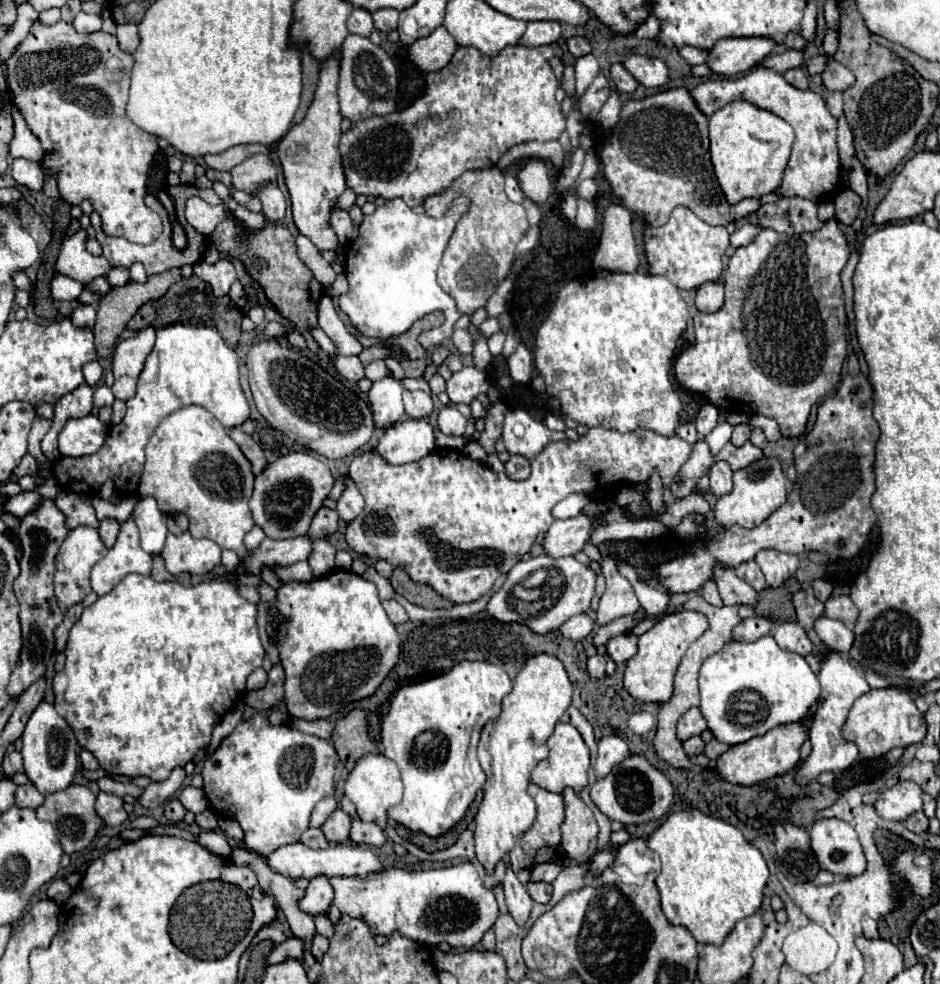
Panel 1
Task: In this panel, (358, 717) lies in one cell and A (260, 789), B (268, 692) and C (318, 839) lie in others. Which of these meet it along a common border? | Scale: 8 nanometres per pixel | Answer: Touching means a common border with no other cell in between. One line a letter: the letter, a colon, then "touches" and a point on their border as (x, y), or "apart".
A: touches (335, 751)
B: apart
C: apart

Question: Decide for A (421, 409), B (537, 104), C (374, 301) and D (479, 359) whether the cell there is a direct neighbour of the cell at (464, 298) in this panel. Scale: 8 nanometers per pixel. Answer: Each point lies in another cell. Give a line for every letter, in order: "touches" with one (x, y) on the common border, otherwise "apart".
A: apart
B: touches (455, 179)
C: touches (447, 244)
D: apart

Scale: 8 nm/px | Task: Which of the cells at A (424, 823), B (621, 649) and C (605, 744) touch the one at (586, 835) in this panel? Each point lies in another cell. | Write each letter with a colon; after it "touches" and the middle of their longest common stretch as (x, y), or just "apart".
A: apart
B: apart
C: apart

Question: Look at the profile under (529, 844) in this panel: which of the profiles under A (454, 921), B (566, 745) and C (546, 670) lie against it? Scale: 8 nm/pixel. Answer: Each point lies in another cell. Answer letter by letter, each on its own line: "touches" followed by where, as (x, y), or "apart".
A: apart
B: touches (545, 789)
C: touches (533, 820)

